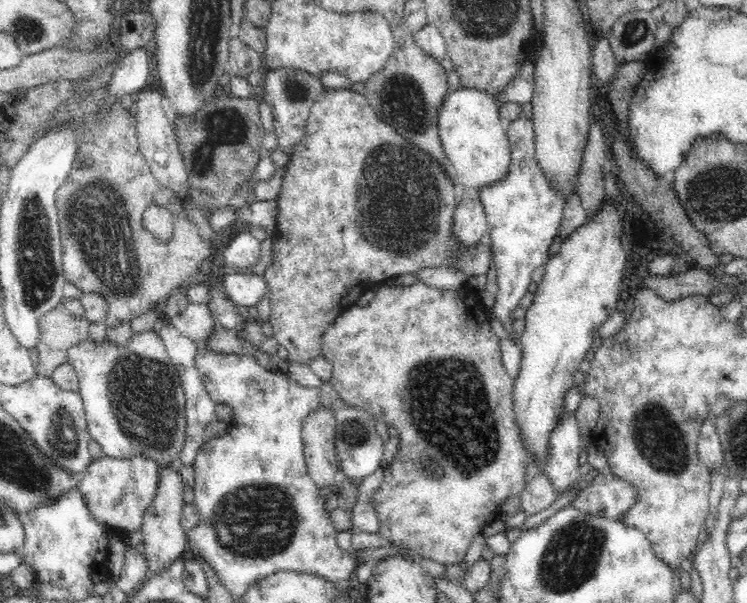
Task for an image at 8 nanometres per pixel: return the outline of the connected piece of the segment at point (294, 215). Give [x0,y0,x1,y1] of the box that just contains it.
[263,89,493,364]

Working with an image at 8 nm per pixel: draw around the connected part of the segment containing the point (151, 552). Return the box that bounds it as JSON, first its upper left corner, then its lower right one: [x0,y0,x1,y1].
[141,464,188,575]

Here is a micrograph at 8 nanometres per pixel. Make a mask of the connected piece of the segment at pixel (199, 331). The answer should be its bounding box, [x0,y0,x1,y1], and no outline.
[171,303,214,346]

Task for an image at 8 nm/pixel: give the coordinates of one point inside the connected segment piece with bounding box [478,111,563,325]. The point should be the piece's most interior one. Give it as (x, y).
(524, 213)

